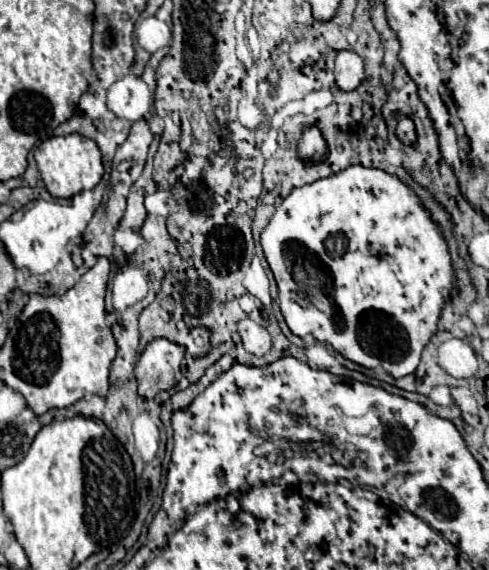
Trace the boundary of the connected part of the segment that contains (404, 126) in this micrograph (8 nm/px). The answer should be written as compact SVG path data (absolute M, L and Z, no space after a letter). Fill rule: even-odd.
M396 113L396 137L398 137L404 145L414 145L416 131L414 131L414 123L412 123L410 117Z

